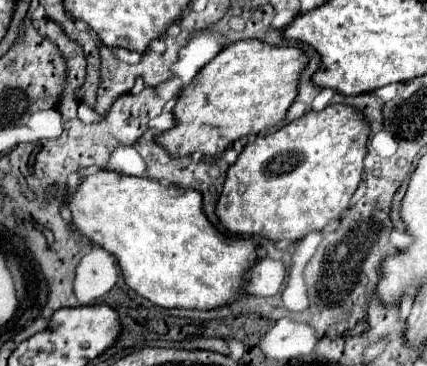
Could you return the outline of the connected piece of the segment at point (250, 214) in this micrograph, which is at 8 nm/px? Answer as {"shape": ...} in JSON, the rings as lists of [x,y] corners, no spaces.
{"shape":[[[330,104],[320,112],[306,112],[304,116],[284,124],[280,130],[256,138],[244,148],[238,160],[230,166],[222,196],[216,204],[220,222],[234,234],[242,236],[264,236],[274,242],[290,240],[296,242],[308,232],[324,230],[330,220],[340,218],[354,196],[364,170],[364,154],[370,126],[362,112],[346,104]]]}

